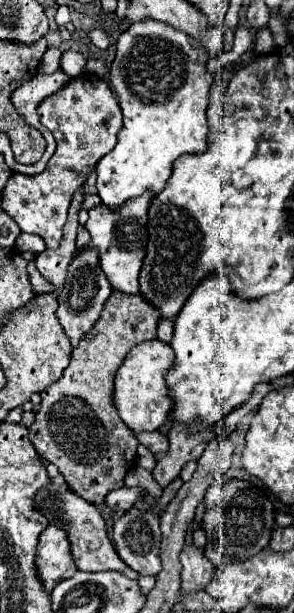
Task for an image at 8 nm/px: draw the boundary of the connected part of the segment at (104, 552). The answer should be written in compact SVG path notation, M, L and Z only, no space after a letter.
M55 477L47 491L37 493L37 505L47 515L49 523L55 523L55 525L67 529L69 541L71 541L71 553L75 557L77 567L81 567L81 571L121 571L129 579L139 579L141 575L137 575L137 571L127 567L119 559L117 551L113 549L99 509L93 503L87 503L85 499L75 495L67 485L59 485L59 483L61 483L61 477Z

